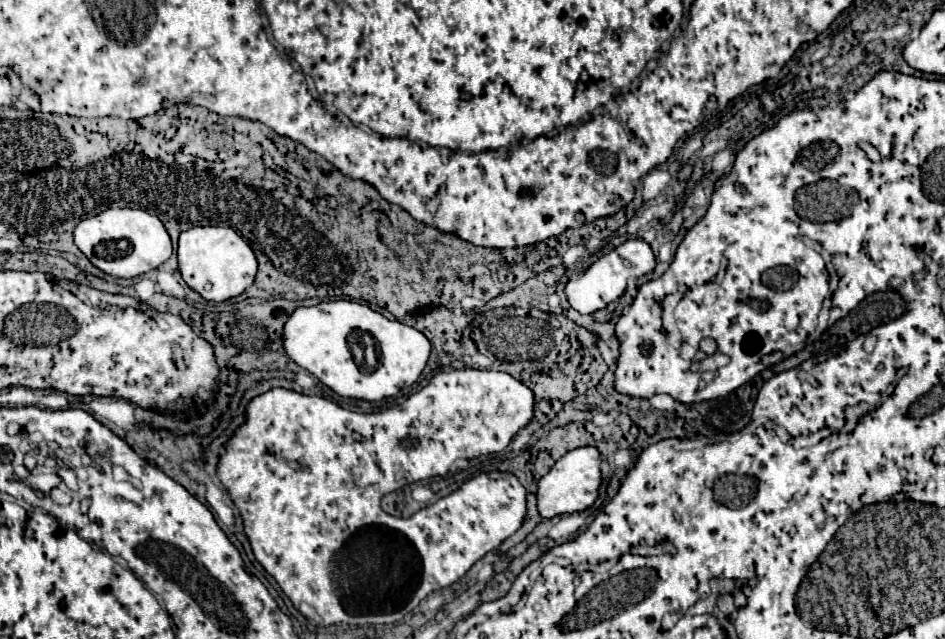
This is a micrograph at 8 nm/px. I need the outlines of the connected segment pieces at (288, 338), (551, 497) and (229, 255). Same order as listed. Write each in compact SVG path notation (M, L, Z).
M350 300L296 308L284 324L282 336L290 360L314 374L336 394L370 402L412 386L430 356L430 342L422 332Z
M592 446L570 450L548 470L546 476L540 478L536 492L538 512L544 520L554 518L558 514L582 512L594 504L598 496L598 486L600 486L600 452Z
M196 226L182 232L178 240L178 264L184 282L210 302L224 302L240 296L254 282L258 270L250 246L232 228L222 226Z

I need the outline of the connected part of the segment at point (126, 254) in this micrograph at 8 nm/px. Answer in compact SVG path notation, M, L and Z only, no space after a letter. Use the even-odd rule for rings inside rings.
M108 208L102 214L84 218L74 230L74 242L96 268L116 278L146 274L172 254L172 242L162 222L144 210L132 208Z

